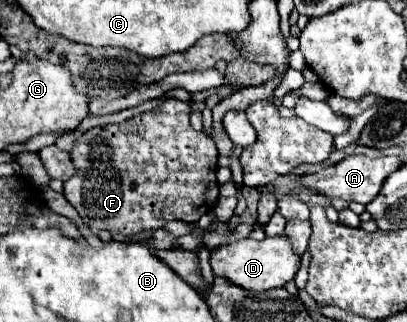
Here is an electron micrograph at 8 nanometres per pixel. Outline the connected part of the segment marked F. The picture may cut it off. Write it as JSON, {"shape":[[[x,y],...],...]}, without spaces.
{"shape":[[[168,97],[152,111],[146,111],[122,123],[90,129],[76,141],[70,157],[76,165],[76,175],[64,183],[64,197],[74,205],[84,225],[94,235],[108,231],[112,237],[132,237],[142,231],[160,229],[174,219],[196,223],[202,215],[214,209],[218,199],[218,149],[210,135],[192,129],[190,103],[178,101],[174,97]]]}

